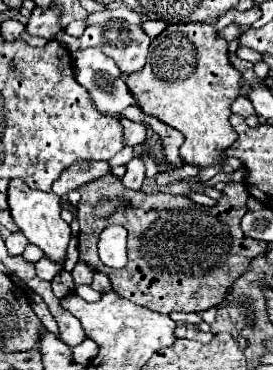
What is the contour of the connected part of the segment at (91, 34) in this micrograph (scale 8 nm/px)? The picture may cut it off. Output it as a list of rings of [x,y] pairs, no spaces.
[[[107,20],[107,22],[97,24],[97,26],[87,26],[87,30],[85,30],[85,34],[81,38],[73,38],[65,30],[61,30],[55,38],[57,38],[57,42],[61,42],[71,52],[91,48],[91,46],[99,46],[109,58],[115,60],[117,68],[123,70],[125,74],[139,72],[145,66],[149,44],[151,44],[151,38],[139,26],[133,26],[133,24],[125,22],[125,20]]]

